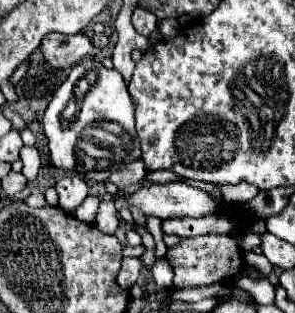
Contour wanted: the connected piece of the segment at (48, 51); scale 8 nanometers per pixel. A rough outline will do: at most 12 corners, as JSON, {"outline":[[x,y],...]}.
{"outline":[[48,33],[42,39],[46,61],[72,67],[92,55],[86,35]]}

